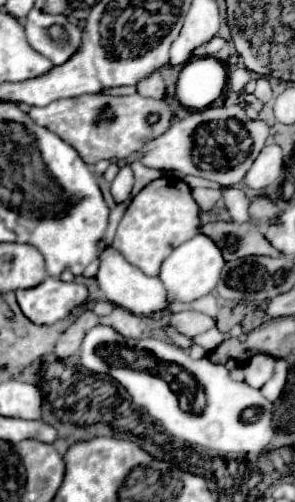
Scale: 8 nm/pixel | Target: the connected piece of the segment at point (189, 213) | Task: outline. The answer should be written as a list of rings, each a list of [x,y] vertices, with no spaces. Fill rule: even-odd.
[[[160,177],[146,185],[128,205],[122,215],[112,247],[124,255],[124,259],[142,269],[146,275],[156,277],[162,261],[184,241],[200,233],[200,207],[194,201],[190,187],[176,177]]]

